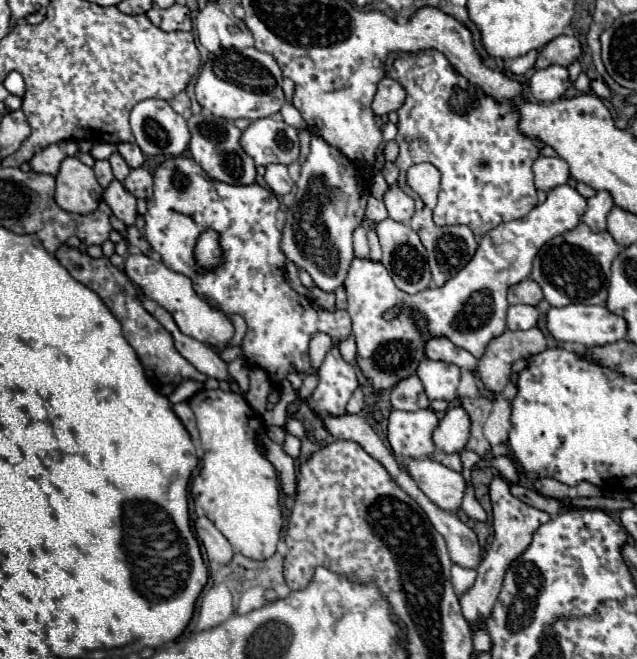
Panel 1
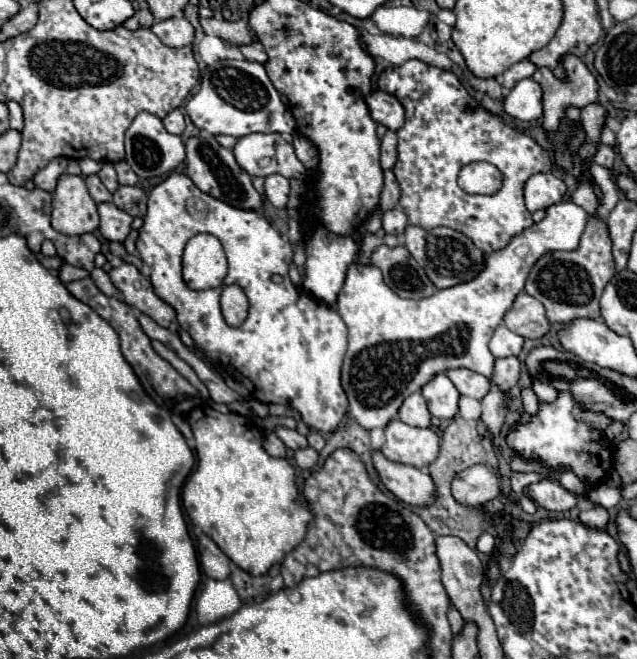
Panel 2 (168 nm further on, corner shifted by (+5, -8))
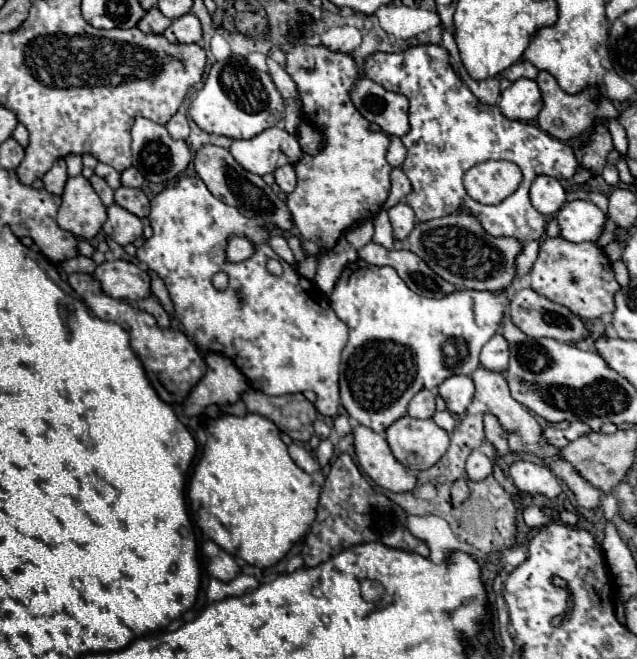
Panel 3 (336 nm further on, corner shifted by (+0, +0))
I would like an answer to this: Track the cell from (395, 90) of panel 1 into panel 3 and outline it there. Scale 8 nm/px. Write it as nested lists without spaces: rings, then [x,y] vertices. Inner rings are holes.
[[[360,77],[350,89],[350,99],[364,119],[376,123],[382,133],[404,137],[408,125],[408,99],[404,95],[386,91],[368,77]]]

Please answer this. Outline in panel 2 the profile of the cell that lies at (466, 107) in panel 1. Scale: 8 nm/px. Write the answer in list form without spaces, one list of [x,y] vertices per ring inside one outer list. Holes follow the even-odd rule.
[[[411,59],[405,61],[403,65],[385,69],[379,77],[377,87],[381,91],[395,95],[405,107],[405,123],[397,131],[399,143],[397,143],[397,163],[393,167],[393,173],[401,185],[399,205],[407,213],[411,225],[419,225],[423,229],[433,229],[439,225],[451,227],[467,235],[475,243],[475,247],[479,247],[483,253],[503,249],[513,235],[531,227],[533,219],[523,201],[523,187],[531,175],[551,171],[551,159],[529,135],[507,125],[501,117],[489,113],[479,101],[475,101],[467,93],[467,89],[461,85],[457,75],[453,75],[451,71],[441,71],[419,59]],[[473,161],[487,161],[499,167],[503,175],[503,183],[497,193],[471,195],[457,185],[457,173],[461,171],[463,165]]]

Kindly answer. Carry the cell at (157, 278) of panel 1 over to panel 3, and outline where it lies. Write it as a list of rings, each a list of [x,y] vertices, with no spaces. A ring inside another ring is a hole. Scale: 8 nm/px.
[[[104,261],[92,273],[100,281],[102,291],[114,299],[136,301],[150,295],[150,277],[130,261]]]

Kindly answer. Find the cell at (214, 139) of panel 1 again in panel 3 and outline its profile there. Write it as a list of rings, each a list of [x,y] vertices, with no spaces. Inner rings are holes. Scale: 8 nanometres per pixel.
[[[216,145],[202,147],[194,157],[194,167],[196,167],[198,177],[206,183],[206,187],[210,189],[210,193],[214,197],[218,197],[220,201],[236,207],[248,219],[254,219],[260,225],[270,225],[272,223],[274,227],[278,227],[282,231],[292,229],[292,215],[290,215],[286,203],[272,191],[272,187],[268,187],[264,183],[262,177],[244,171],[244,167],[240,167],[236,163],[236,159],[232,159],[228,149],[216,147]]]

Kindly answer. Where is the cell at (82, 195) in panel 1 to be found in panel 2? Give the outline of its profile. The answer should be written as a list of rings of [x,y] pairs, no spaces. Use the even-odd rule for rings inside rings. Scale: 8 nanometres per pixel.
[[[63,173],[53,191],[51,225],[65,235],[83,235],[99,227],[97,203],[91,199],[85,179]]]

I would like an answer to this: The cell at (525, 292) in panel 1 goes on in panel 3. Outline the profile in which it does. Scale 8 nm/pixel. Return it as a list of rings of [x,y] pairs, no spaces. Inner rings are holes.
[[[520,289],[514,293],[514,297],[510,301],[510,319],[516,323],[516,327],[520,327],[528,337],[534,337],[534,339],[550,337],[550,339],[556,339],[560,343],[576,345],[578,341],[590,337],[588,327],[584,325],[584,321],[578,315],[574,315],[568,307],[558,305],[558,303],[538,295],[532,289]]]

